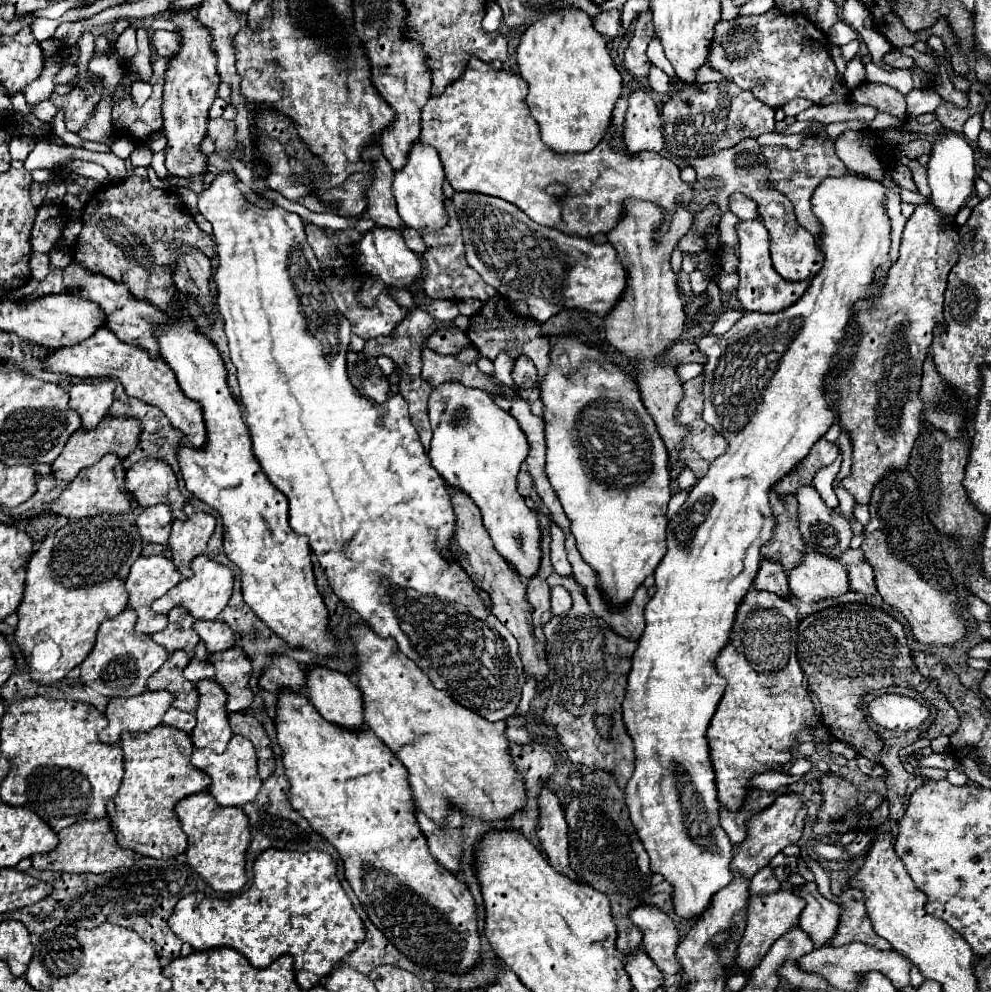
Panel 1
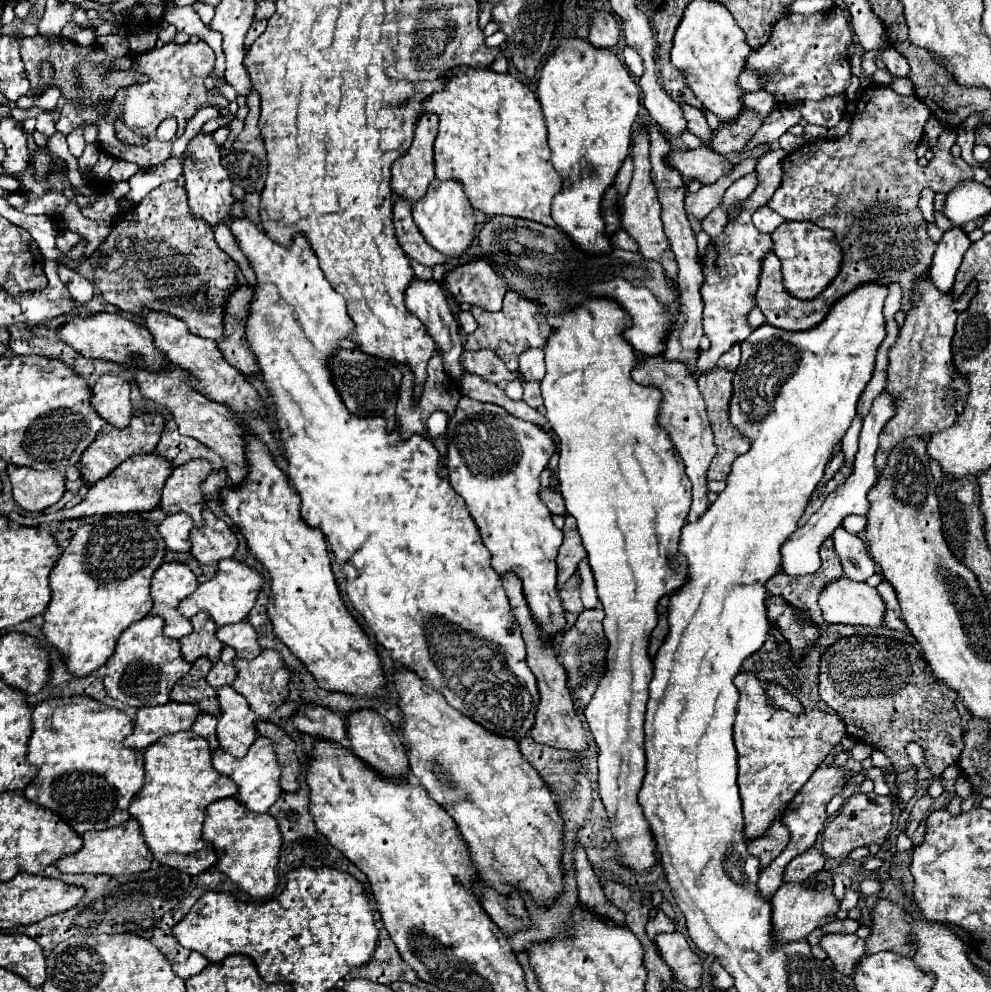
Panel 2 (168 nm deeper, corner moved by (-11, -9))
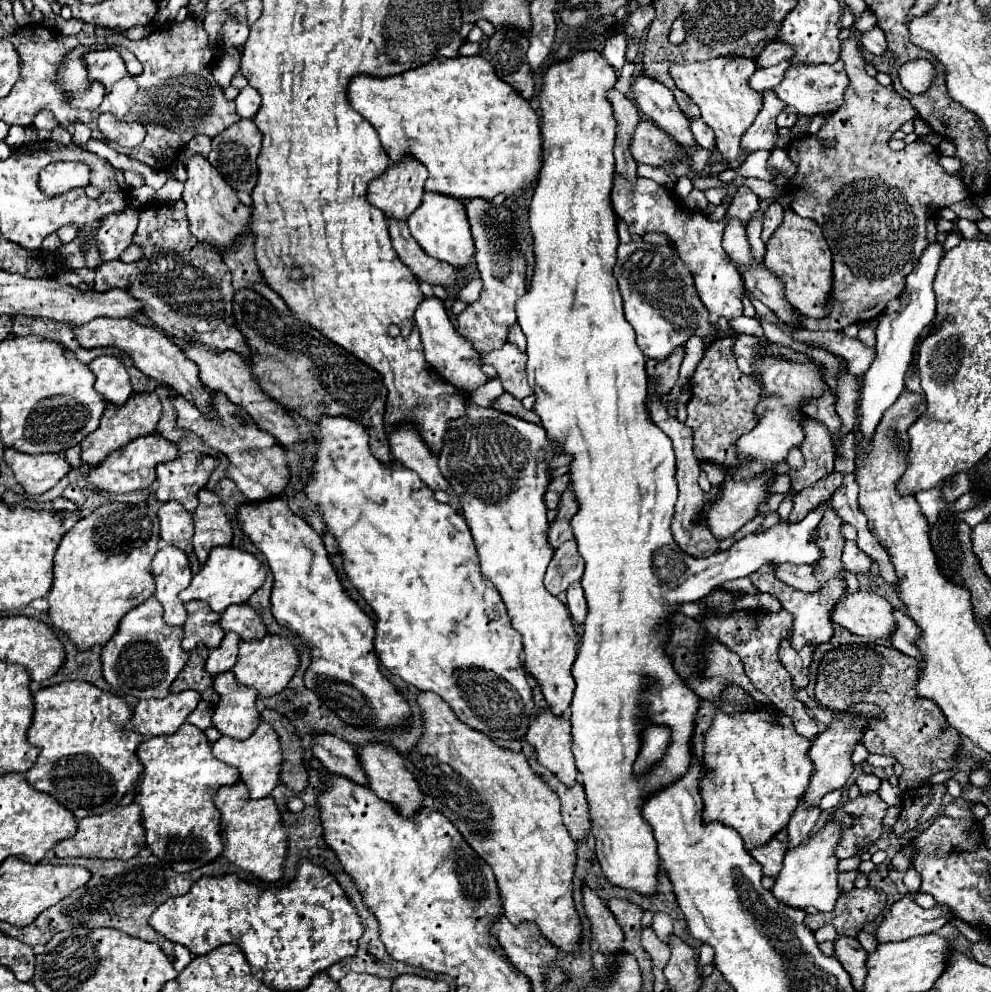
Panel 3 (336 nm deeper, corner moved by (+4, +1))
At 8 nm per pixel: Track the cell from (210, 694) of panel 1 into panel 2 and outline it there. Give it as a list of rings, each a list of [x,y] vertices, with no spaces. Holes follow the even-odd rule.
[[[232,686],[218,688],[218,700],[222,708],[218,718],[220,748],[236,758],[244,758],[258,736],[258,716],[250,710],[248,700],[240,696]]]

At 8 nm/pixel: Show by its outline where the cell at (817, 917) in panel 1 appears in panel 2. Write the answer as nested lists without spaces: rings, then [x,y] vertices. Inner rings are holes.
[[[828,934],[822,938],[820,946],[842,974],[852,974],[858,962],[866,956],[866,942],[856,934]]]

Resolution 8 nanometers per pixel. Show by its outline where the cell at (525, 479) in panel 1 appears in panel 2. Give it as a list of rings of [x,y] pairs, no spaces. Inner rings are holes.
[[[542,488],[542,492],[540,492],[542,496],[542,502],[548,506],[548,510],[552,512],[552,514],[558,514],[558,516],[564,516],[566,514],[566,508],[564,508],[564,498],[562,498],[562,494],[558,492],[558,490],[552,490],[552,488]]]

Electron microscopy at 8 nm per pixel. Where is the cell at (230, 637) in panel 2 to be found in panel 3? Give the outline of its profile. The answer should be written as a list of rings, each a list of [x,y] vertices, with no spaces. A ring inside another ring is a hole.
[[[247,604],[227,608],[221,614],[219,624],[221,624],[221,628],[225,632],[237,632],[243,642],[261,640],[267,634],[265,626],[261,622],[261,616],[251,606],[247,606]]]

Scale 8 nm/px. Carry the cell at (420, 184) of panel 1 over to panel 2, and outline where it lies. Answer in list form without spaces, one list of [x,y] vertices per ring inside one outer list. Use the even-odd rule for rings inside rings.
[[[434,180],[432,186],[428,188],[428,194],[420,202],[416,202],[416,206],[412,206],[412,216],[426,242],[444,256],[460,258],[474,240],[476,218],[460,182]]]

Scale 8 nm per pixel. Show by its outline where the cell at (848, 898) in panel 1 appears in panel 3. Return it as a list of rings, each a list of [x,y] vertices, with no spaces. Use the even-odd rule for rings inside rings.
[[[909,894],[897,900],[883,916],[875,938],[877,942],[899,942],[909,940],[913,936],[931,934],[939,930],[951,918],[951,910],[945,906],[935,906],[925,910],[913,902]]]

